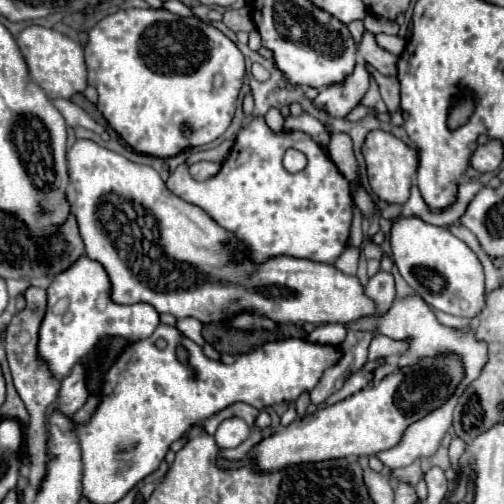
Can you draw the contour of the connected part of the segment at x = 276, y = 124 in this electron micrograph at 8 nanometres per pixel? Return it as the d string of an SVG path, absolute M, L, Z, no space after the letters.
M271 107L267 113L265 113L265 121L267 125L273 129L273 131L281 131L283 129L283 115L277 107Z

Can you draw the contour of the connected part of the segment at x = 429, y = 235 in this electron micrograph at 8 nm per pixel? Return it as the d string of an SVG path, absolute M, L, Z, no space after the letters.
M399 217L391 229L393 261L403 279L431 307L459 317L477 317L485 307L485 273L477 255L449 229L419 221L419 217Z

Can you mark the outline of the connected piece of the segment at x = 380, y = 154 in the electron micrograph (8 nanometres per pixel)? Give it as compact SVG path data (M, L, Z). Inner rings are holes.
M377 129L367 135L365 145L363 145L363 155L365 155L367 175L369 175L369 185L371 185L373 195L377 195L381 201L403 205L409 199L409 189L413 183L411 179L413 179L413 173L417 171L417 165L419 165L417 149L403 143L399 137Z

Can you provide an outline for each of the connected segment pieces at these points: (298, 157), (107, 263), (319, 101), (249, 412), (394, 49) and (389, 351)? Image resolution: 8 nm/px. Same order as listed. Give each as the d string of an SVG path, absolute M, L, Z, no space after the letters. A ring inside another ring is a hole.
M293 148L286 151L283 158L283 165L289 172L297 172L303 170L307 165L305 155Z
M79 139L69 151L67 151L67 161L69 161L69 177L71 177L71 207L73 213L79 221L79 231L81 237L85 241L85 249L87 249L87 257L101 263L109 275L111 281L111 301L119 303L119 305L133 305L133 303L147 303L151 307L157 309L157 313L171 313L179 319L183 317L195 317L201 323L209 323L209 321L219 321L219 319L227 319L239 311L253 311L265 317L271 317L277 323L353 323L361 317L371 317L375 315L375 301L371 297L365 295L363 285L359 283L359 279L355 275L345 275L341 273L337 267L333 265L325 265L325 263L315 263L315 261L307 261L307 259L295 259L295 257L275 257L271 261L265 261L261 265L255 265L253 261L245 259L245 261L235 261L235 253L233 249L239 247L239 241L235 239L233 233L227 233L223 227L215 225L215 221L211 221L211 217L207 217L207 213L203 213L203 209L195 207L195 205L187 205L183 199L175 197L165 183L161 181L159 173L149 167L149 165L139 165L133 163L129 159L125 159L119 153L113 153L93 141L87 139Z
M359 61L345 81L323 87L315 99L317 107L323 107L333 117L345 117L351 109L355 109L363 95L369 89L369 73L365 65Z
M235 403L233 407L231 407L231 413L235 415L235 417L241 417L241 419L245 419L247 421L247 425L253 425L255 423L255 417L257 417L257 409L255 407L251 407L251 405L247 405L247 403Z
M380 33L375 35L375 41L379 47L383 47L385 51L393 53L393 55L401 55L403 47L405 47L405 39L401 39L399 36L387 35L385 33Z
M375 335L369 345L369 361L375 361L379 357L397 357L399 353L403 353L403 345L399 345L399 341L391 341L389 337Z

